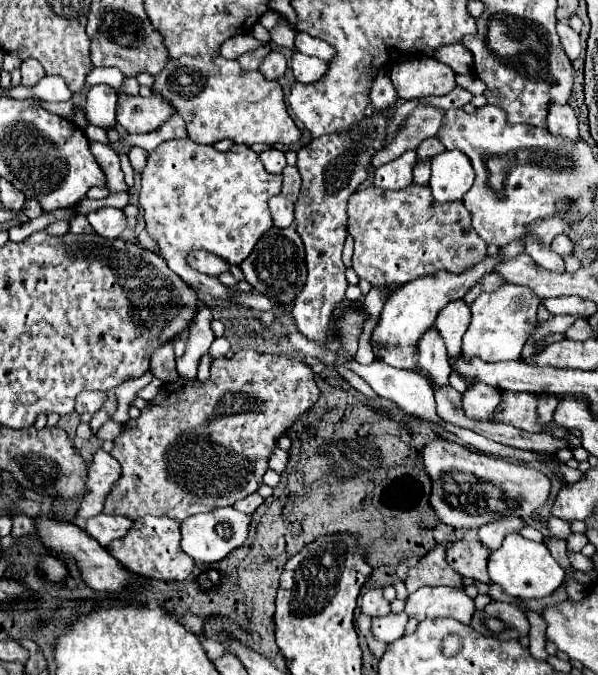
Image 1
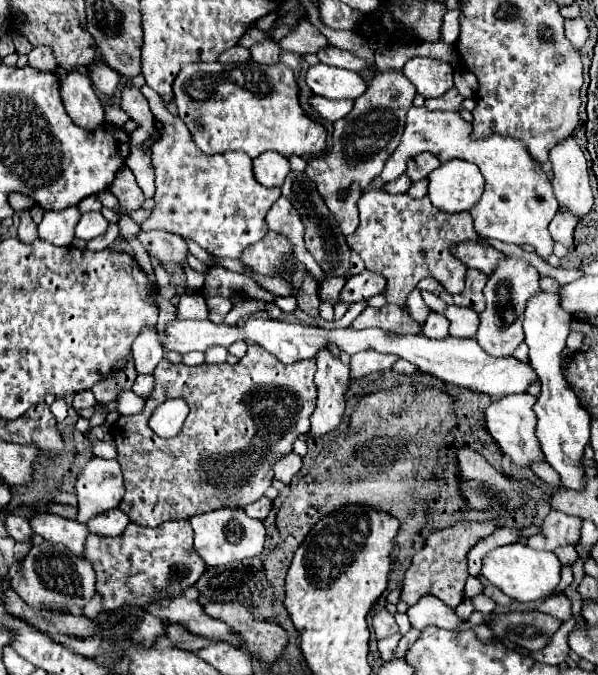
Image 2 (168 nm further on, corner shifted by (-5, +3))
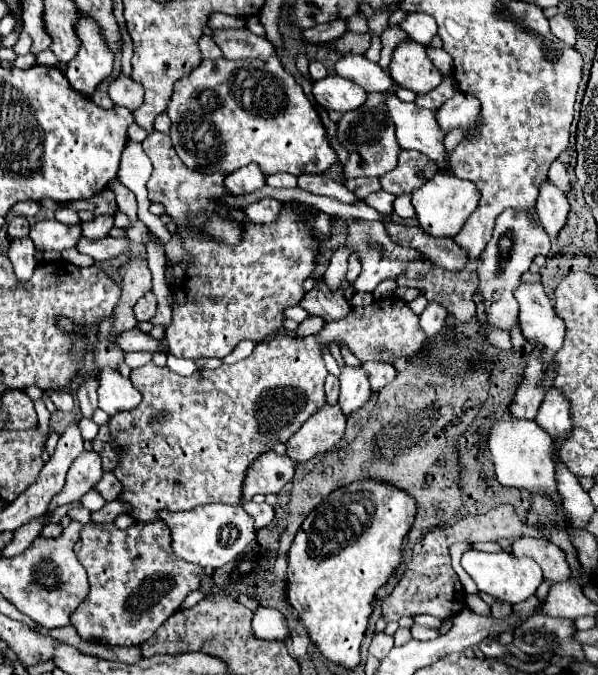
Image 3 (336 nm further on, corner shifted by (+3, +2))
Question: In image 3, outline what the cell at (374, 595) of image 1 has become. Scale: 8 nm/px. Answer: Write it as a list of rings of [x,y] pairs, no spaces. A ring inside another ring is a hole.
[[[374,633],[374,639],[370,643],[370,655],[378,657],[378,659],[384,659],[390,653],[392,647],[394,647],[394,639],[390,635]]]

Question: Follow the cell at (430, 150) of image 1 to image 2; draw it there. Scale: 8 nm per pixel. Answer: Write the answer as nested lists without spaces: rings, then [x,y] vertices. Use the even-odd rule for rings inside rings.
[[[422,152],[422,154],[416,154],[410,162],[408,162],[408,168],[406,168],[406,176],[412,180],[412,182],[418,182],[418,180],[424,180],[432,170],[436,170],[440,166],[440,162],[436,160],[436,156],[432,156],[430,152]]]

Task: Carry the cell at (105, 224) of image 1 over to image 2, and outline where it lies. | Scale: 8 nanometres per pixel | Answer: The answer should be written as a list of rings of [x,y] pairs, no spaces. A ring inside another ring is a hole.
[[[100,212],[82,214],[82,218],[78,220],[78,224],[74,228],[74,238],[80,238],[80,240],[88,242],[88,240],[104,234],[108,226],[110,226],[110,222],[104,220],[104,216]]]

